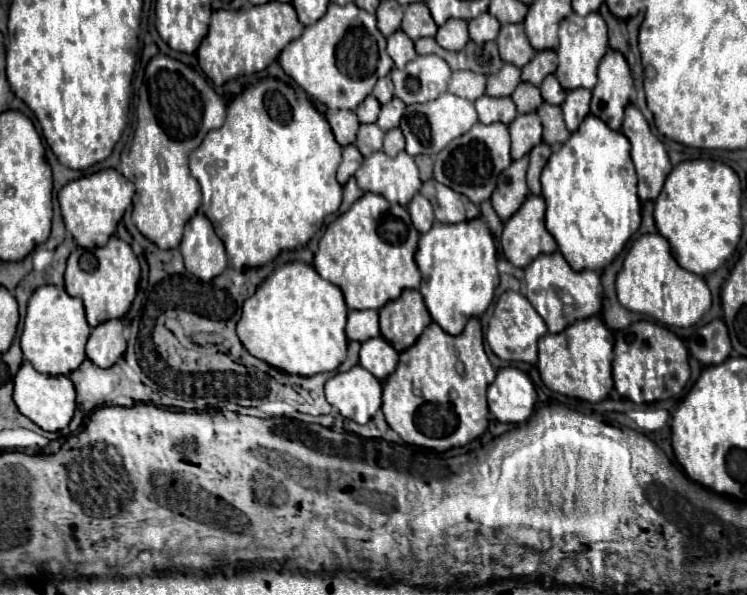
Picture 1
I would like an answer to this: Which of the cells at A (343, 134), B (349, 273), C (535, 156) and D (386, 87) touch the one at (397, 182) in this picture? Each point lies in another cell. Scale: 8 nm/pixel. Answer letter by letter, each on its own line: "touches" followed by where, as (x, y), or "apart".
A: apart
B: touches (386, 198)
C: apart
D: apart

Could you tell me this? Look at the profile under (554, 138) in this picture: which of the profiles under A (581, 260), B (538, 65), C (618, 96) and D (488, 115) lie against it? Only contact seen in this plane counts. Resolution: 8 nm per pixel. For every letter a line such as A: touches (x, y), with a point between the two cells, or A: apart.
A: touches (562, 144)
B: apart
C: apart
D: apart

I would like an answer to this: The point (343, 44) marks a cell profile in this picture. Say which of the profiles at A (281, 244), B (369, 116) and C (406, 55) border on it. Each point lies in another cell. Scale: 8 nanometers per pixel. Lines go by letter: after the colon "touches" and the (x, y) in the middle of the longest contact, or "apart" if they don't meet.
A: touches (308, 97)
B: touches (362, 101)
C: touches (388, 54)

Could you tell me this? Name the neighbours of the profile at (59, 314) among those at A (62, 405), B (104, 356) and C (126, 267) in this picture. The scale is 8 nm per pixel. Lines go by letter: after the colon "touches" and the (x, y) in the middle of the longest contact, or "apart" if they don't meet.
A: touches (42, 372)
B: touches (86, 342)
C: touches (82, 304)

